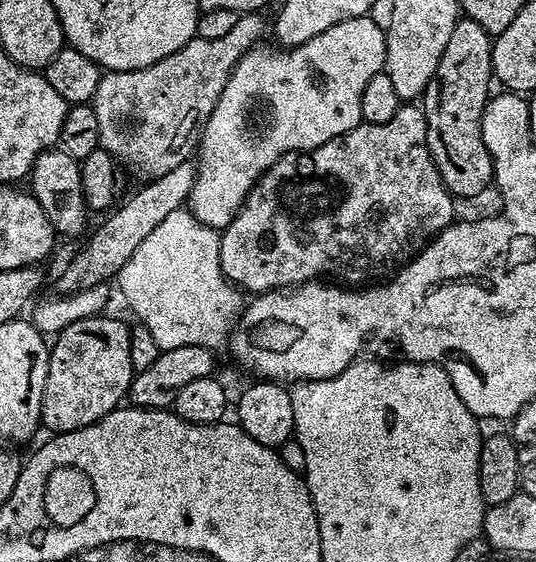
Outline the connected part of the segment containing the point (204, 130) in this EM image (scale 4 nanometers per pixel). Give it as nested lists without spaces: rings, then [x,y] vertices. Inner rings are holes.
[[[367,16],[344,20],[340,24],[332,24],[332,28],[328,28],[328,32],[320,32],[320,36],[312,36],[312,40],[308,40],[299,46],[279,48],[277,45],[274,45],[274,47],[259,44],[251,48],[240,59],[236,68],[228,76],[228,84],[224,84],[224,92],[220,92],[220,100],[216,100],[216,108],[212,108],[212,112],[206,115],[204,125],[200,130],[200,137],[197,139],[197,142],[199,141],[198,158],[196,157],[197,174],[188,199],[188,209],[196,220],[200,220],[205,226],[211,226],[213,230],[221,231],[237,216],[238,209],[250,194],[250,189],[257,184],[258,179],[265,174],[268,168],[272,168],[272,164],[276,164],[276,160],[280,160],[285,154],[297,154],[314,150],[320,144],[338,138],[352,128],[362,125],[360,96],[364,96],[364,84],[368,84],[368,80],[372,80],[372,76],[383,73],[386,65],[386,32],[381,25],[377,26],[372,19],[373,17]]]

